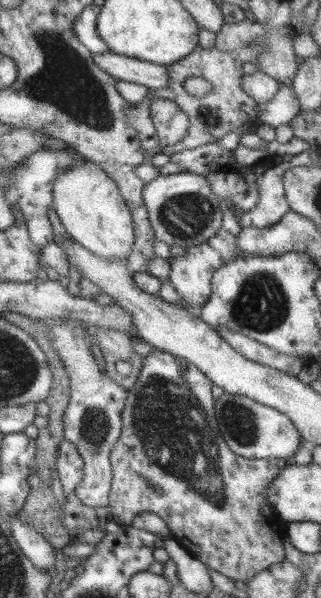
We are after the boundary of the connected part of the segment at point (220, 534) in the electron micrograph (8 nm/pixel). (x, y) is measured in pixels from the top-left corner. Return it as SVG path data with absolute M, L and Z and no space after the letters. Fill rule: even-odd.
M153 348L143 359L143 368L138 380L130 391L126 399L125 409L121 415L123 427L121 427L121 437L117 439L109 459L113 468L113 481L110 495L110 515L111 520L118 525L131 524L134 518L142 512L152 512L163 519L171 531L171 537L183 545L189 553L199 559L205 566L237 581L248 582L257 574L276 564L281 564L286 560L282 536L284 536L284 524L277 517L274 517L271 505L267 500L267 491L279 471L282 464L271 464L265 459L249 459L245 456L237 455L223 439L219 424L217 423L216 409L214 401L216 398L211 394L212 381L197 366L189 363L186 359L171 355L169 352Z

